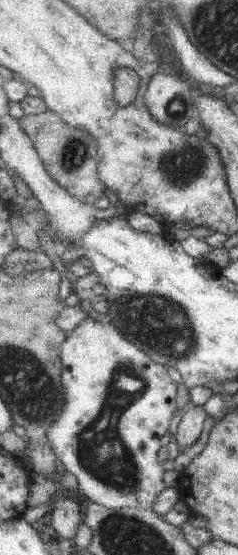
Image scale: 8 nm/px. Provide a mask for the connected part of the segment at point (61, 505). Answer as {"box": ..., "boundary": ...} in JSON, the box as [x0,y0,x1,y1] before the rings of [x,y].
{"box":[51,497,83,538],"boundary":[[[62,497],[54,500],[51,508],[52,525],[59,536],[74,538],[83,522],[80,506],[70,497]]]}

